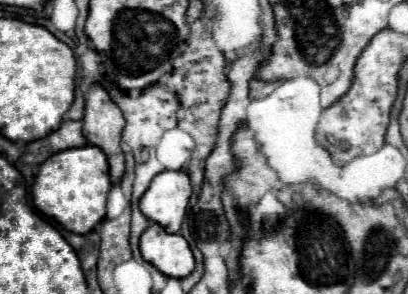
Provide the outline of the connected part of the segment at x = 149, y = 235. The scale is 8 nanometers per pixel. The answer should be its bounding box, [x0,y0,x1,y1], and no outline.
[141,222,195,278]

